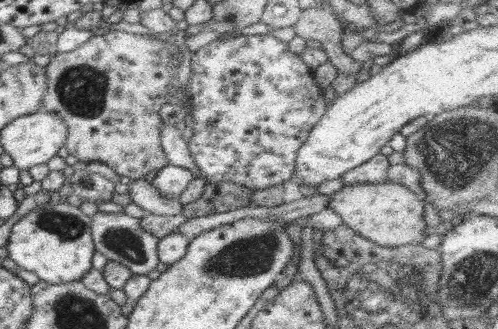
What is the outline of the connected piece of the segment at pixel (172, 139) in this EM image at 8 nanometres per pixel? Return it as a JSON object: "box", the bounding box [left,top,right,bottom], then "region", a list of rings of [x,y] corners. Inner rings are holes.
{"box":[161,124,200,178],"region":[[[163,124],[161,126],[161,147],[167,158],[168,164],[188,168],[195,178],[200,178],[200,171],[194,166],[186,141],[182,137],[182,131],[174,124]]]}

